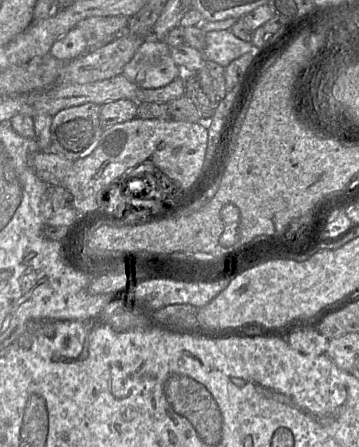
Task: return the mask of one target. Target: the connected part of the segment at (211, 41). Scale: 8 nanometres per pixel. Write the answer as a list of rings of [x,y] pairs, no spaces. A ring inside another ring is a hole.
[[[228,18],[213,22],[202,21],[199,27],[206,32],[206,47],[201,52],[204,59],[212,60],[225,68],[233,60],[254,50],[251,42],[237,38],[230,31],[237,20],[239,19]]]

